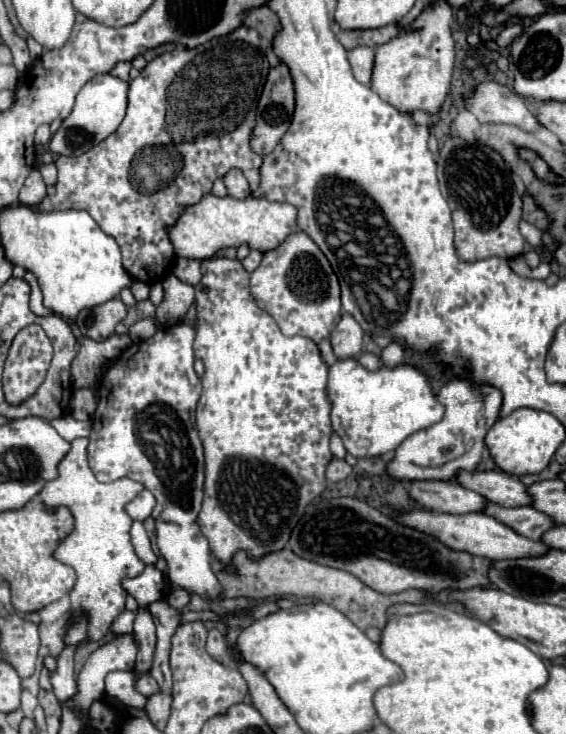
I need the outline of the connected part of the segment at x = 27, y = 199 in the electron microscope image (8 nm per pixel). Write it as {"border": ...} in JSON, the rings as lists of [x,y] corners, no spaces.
{"border":[[[33,168],[33,172],[29,174],[29,178],[25,180],[25,186],[21,188],[19,200],[25,206],[37,206],[43,198],[45,198],[45,182],[43,182],[39,170]]]}

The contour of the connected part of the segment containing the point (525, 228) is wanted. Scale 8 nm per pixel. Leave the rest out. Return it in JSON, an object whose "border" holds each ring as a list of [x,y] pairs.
{"border":[[[521,222],[521,224],[519,224],[519,230],[521,230],[521,234],[525,236],[525,240],[527,240],[533,248],[541,248],[541,246],[543,246],[541,230],[537,230],[533,224],[529,224],[529,222]]]}

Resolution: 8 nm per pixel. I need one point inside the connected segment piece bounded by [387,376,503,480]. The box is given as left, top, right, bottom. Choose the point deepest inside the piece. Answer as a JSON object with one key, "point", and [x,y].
{"point":[436,453]}

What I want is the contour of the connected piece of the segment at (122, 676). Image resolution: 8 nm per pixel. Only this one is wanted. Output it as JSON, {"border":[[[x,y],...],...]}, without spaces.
{"border":[[[111,672],[105,678],[105,694],[119,700],[125,706],[143,710],[147,698],[133,688],[133,682],[135,682],[135,672]]]}

